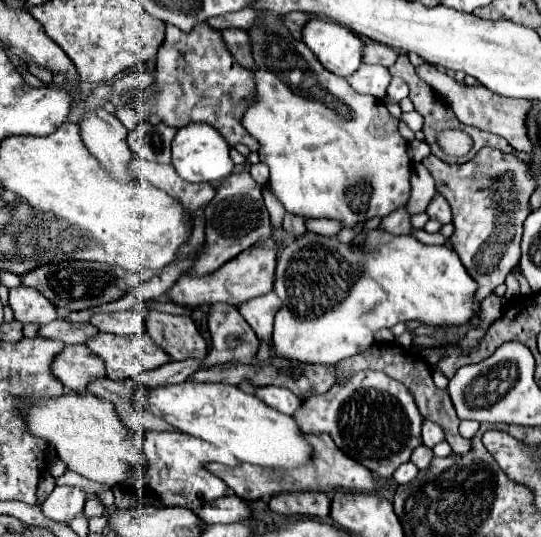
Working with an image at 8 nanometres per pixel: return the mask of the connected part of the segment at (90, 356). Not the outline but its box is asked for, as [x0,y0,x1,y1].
[53,346,107,392]

